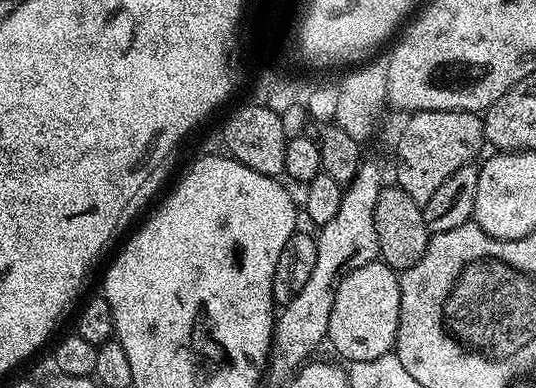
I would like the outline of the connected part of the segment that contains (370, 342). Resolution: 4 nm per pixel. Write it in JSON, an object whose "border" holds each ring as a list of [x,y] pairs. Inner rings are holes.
{"border":[[[375,260],[348,272],[340,280],[332,300],[326,333],[328,346],[339,354],[339,359],[346,358],[347,363],[376,360],[393,351],[400,320],[399,277],[399,271],[387,262]]]}

